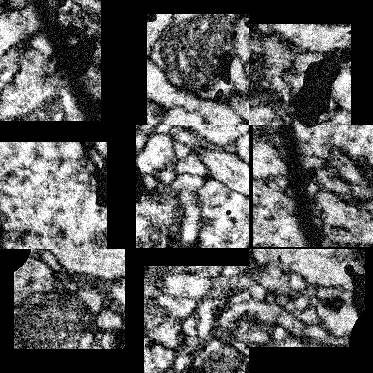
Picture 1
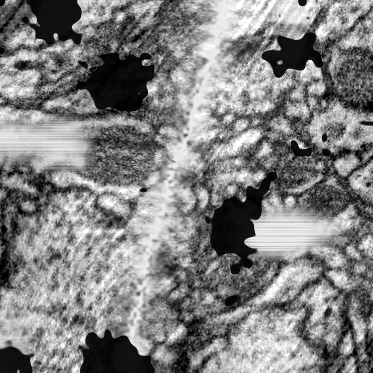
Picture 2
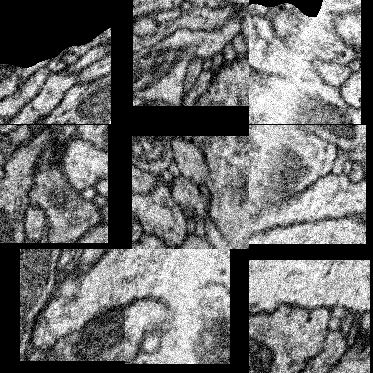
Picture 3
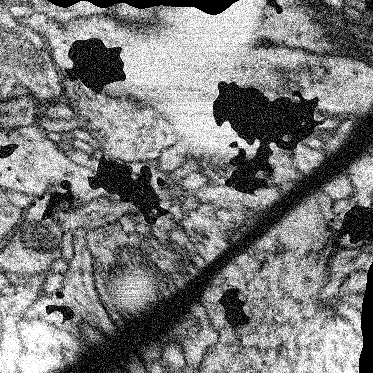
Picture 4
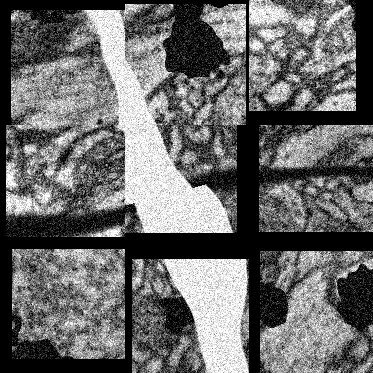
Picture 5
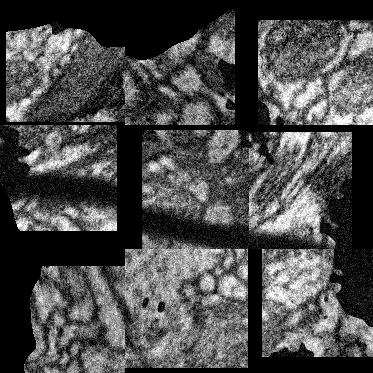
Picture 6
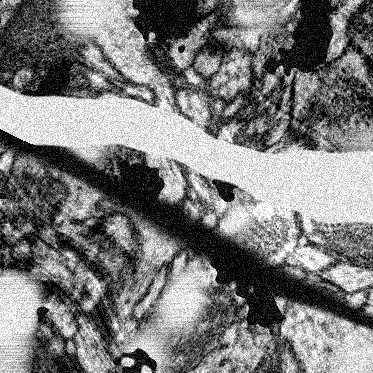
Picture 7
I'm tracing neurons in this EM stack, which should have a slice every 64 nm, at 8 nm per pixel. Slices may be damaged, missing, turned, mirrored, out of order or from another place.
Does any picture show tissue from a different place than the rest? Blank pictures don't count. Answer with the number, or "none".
3

